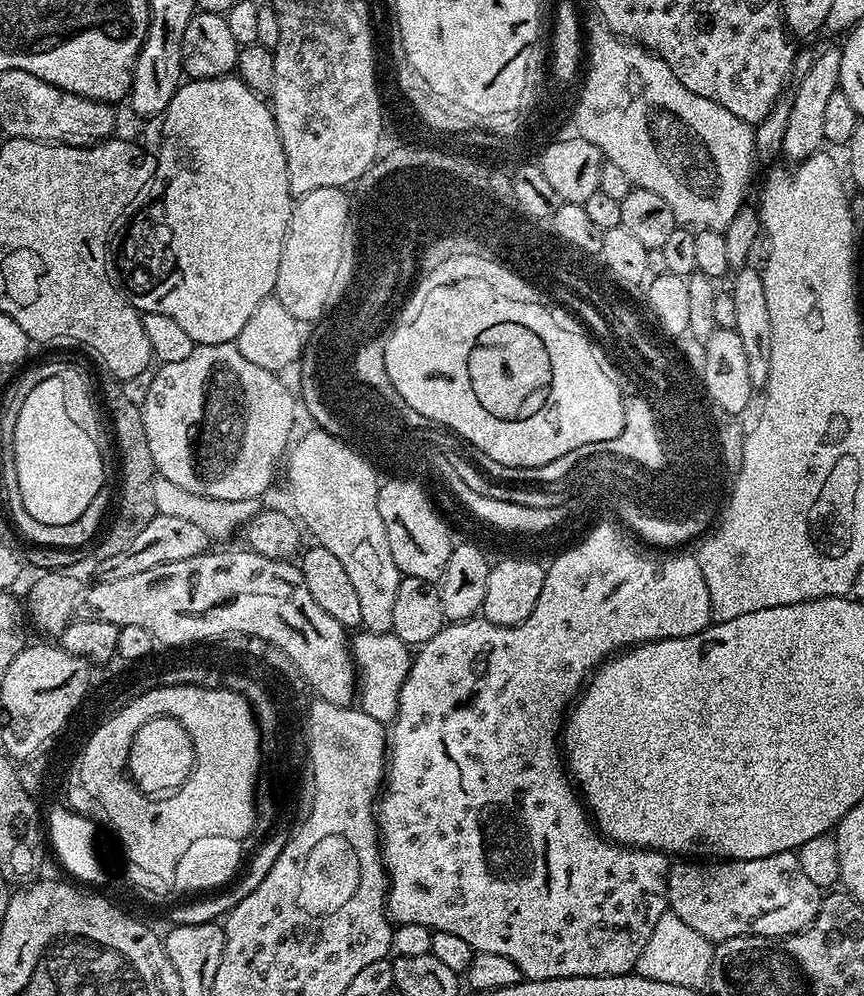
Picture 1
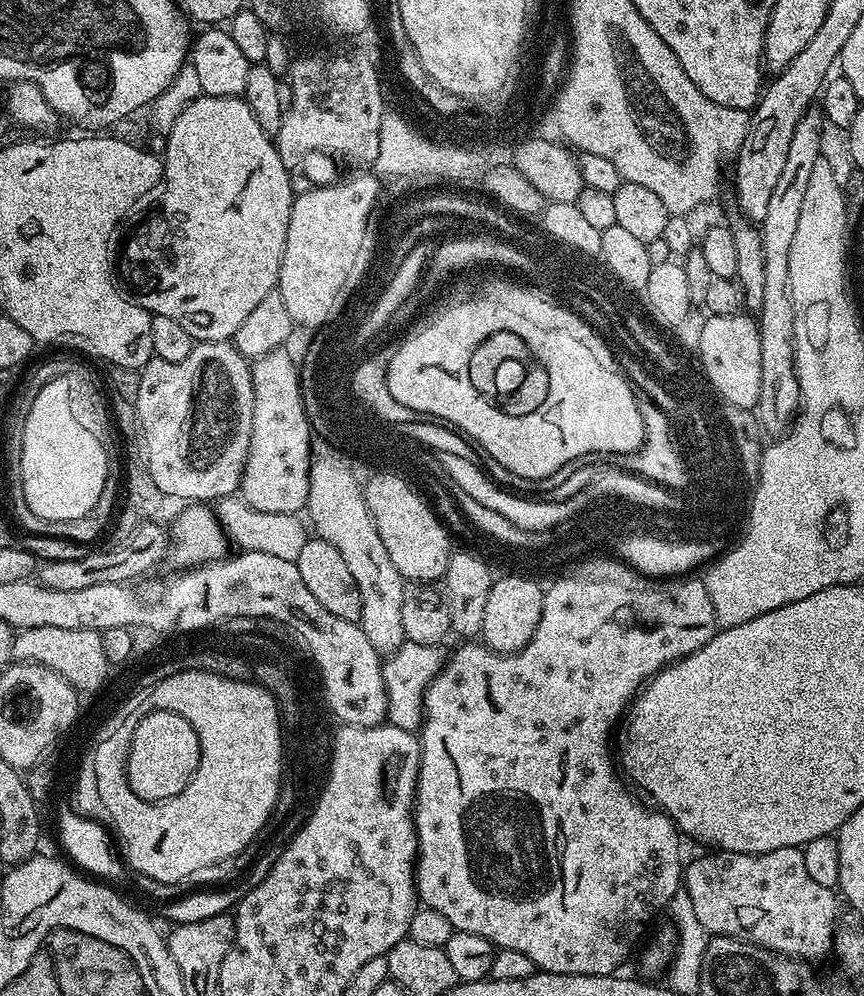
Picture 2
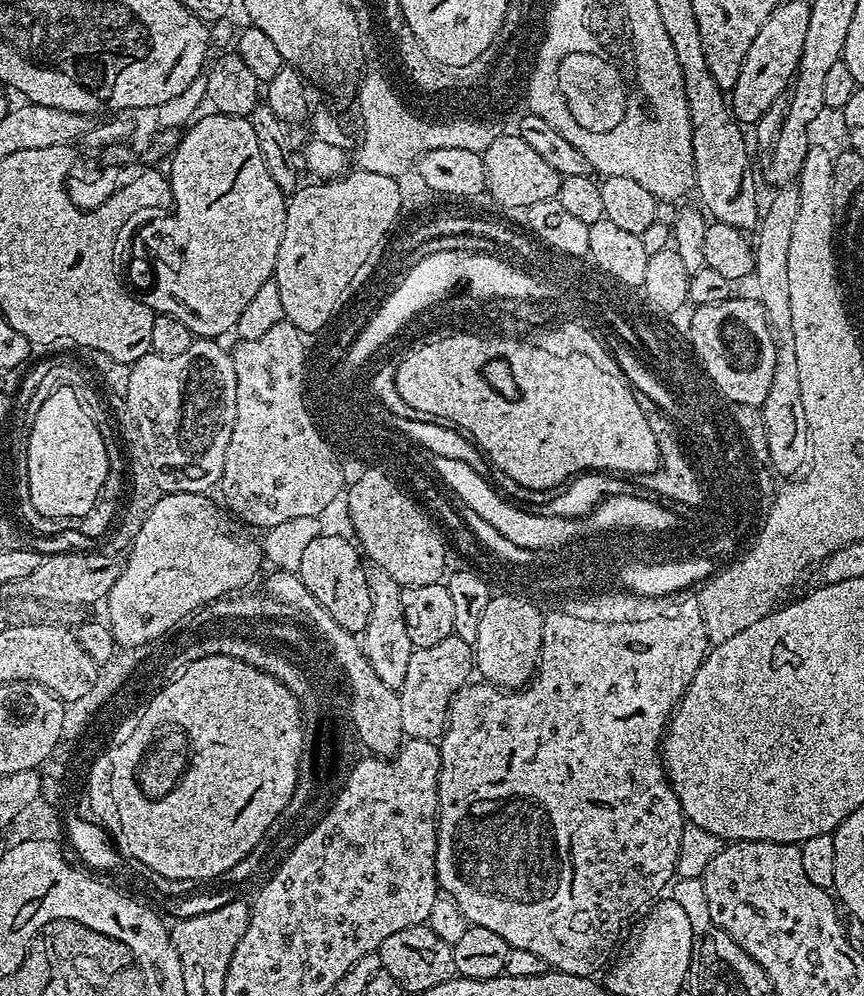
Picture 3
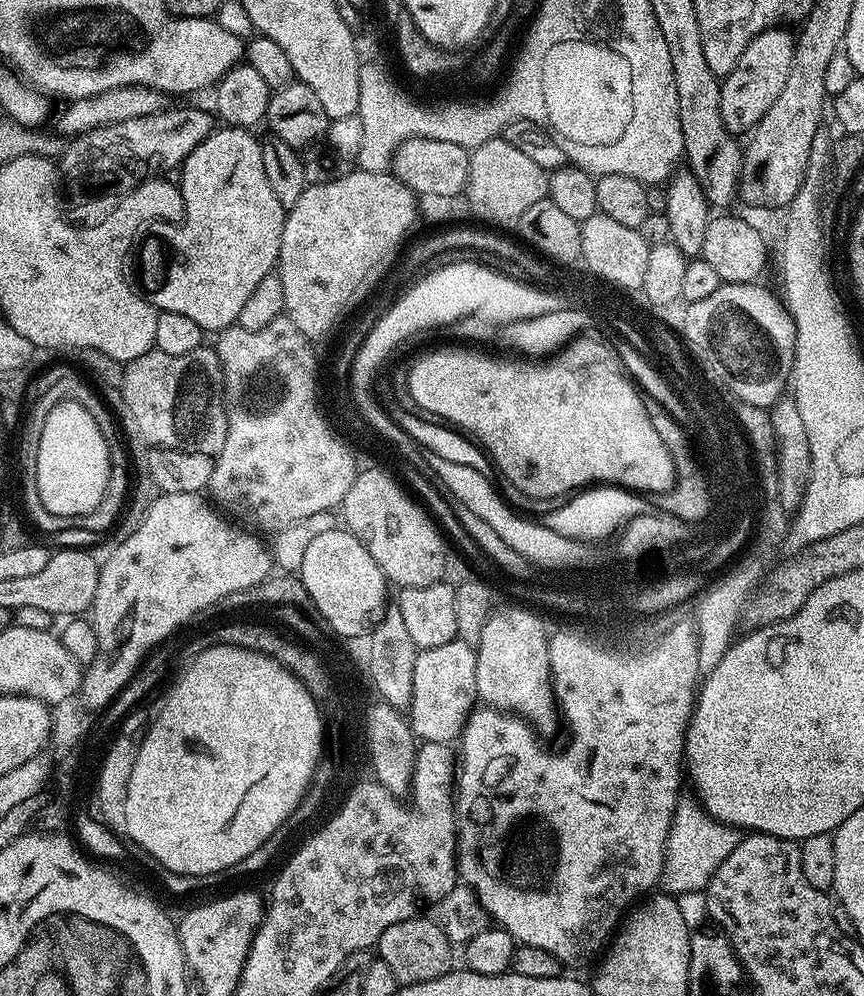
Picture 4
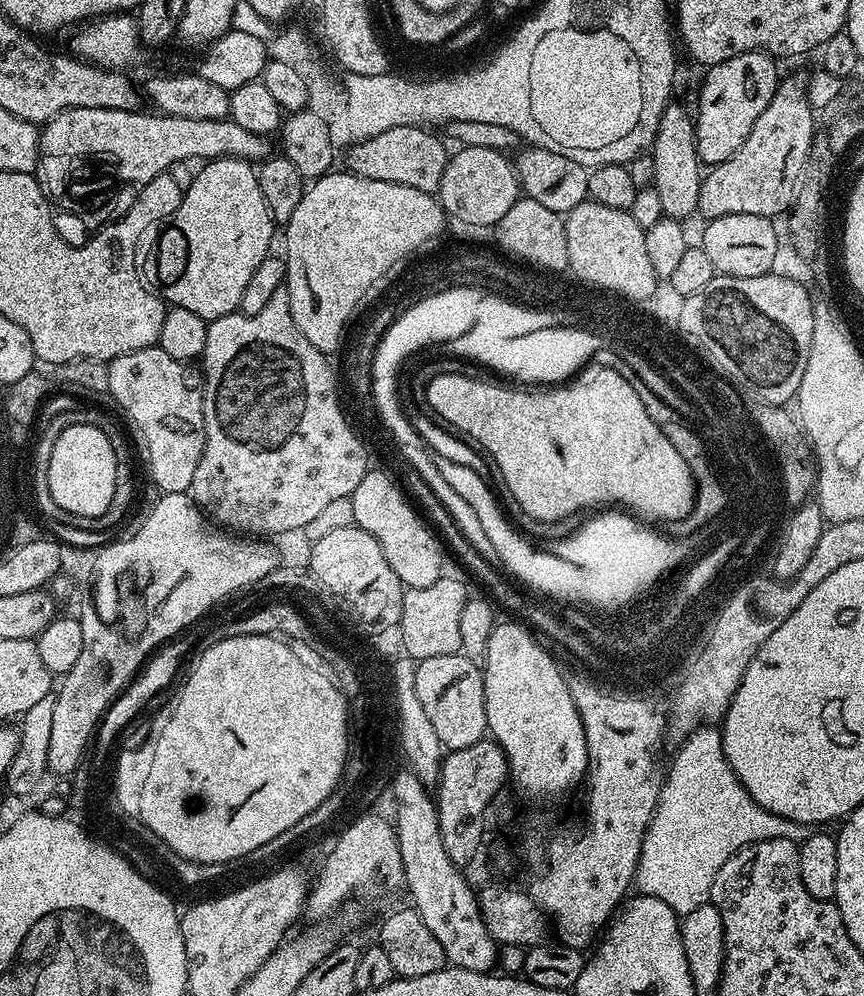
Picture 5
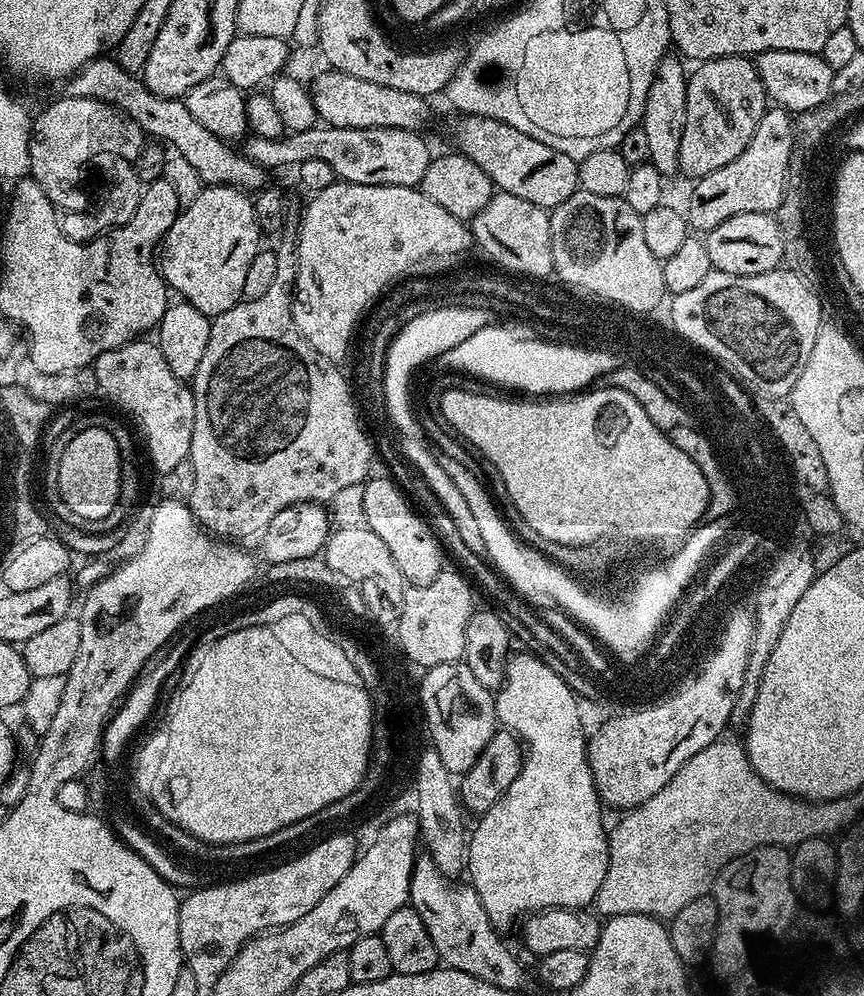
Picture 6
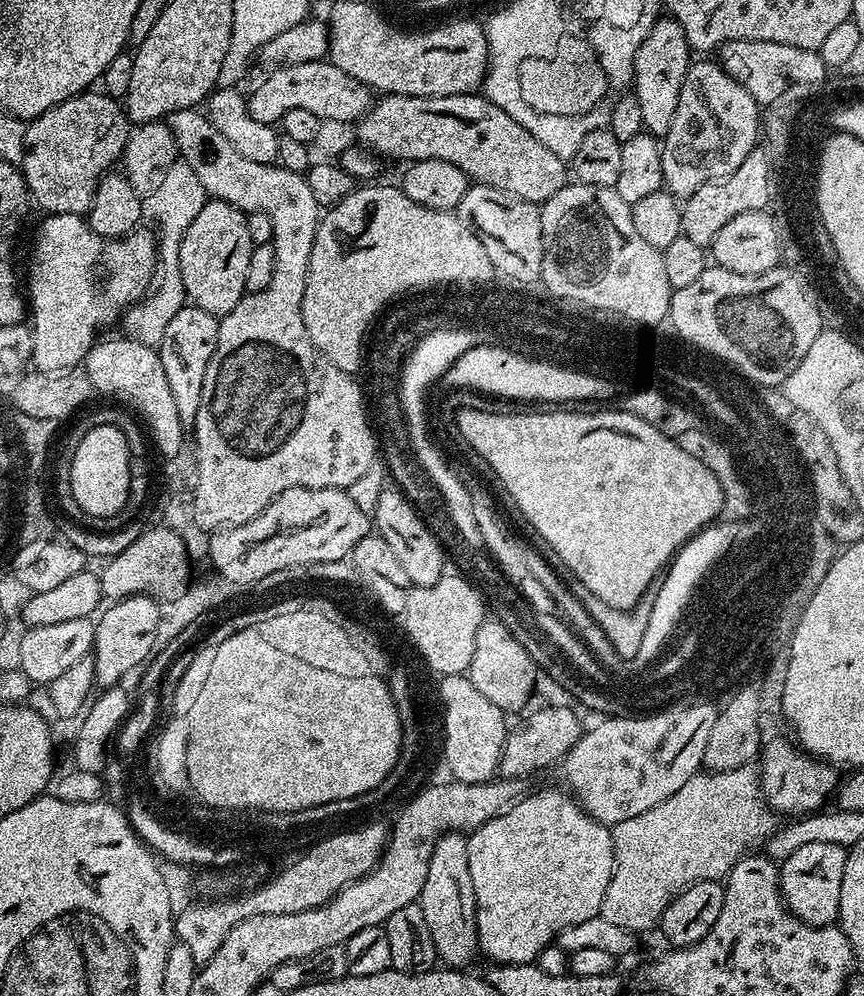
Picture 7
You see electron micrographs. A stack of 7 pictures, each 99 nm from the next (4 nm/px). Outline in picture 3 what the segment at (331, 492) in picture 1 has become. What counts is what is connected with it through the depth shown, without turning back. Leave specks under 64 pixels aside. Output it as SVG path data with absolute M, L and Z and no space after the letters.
M379 570L369 571L368 585L372 605L370 622L366 622L362 633L362 647L370 666L374 666L374 674L378 674L386 686L399 690L402 678L406 678L406 665L413 649L410 634L406 634L406 618L402 618L402 586L394 582L390 574Z

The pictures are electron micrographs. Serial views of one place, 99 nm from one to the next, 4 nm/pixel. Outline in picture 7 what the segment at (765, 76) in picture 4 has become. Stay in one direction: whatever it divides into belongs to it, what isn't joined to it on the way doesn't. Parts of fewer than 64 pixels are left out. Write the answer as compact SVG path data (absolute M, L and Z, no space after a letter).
M700 58L689 63L688 73L682 82L682 94L678 94L678 110L674 110L674 122L670 122L670 130L662 137L660 153L662 154L662 178L664 188L677 198L687 198L698 190L698 186L706 186L706 182L714 182L734 174L742 162L757 147L761 135L761 107L755 97L748 92L744 84L739 84L727 73L719 63L711 64L708 58Z

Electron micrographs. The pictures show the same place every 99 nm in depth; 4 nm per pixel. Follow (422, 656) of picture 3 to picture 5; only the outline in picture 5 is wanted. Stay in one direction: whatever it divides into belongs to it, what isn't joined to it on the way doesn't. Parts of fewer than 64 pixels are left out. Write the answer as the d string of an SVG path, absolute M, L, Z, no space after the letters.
M442 654L442 658L426 658L416 665L414 686L430 726L438 733L445 749L462 750L485 739L488 732L486 722L486 698L484 697L484 673L481 665L471 656Z

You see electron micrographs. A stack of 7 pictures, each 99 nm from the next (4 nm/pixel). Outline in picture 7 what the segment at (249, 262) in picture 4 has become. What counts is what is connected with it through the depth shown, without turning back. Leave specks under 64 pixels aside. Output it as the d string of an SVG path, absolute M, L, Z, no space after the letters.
M209 199L198 218L190 222L178 250L178 266L182 274L185 297L195 307L218 318L224 316L245 296L246 269L253 250L246 215L221 200Z

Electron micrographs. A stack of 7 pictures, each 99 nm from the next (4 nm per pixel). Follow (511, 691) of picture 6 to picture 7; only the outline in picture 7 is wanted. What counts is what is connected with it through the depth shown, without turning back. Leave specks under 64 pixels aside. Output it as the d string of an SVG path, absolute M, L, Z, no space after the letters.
M544 790L542 792L534 792L525 794L500 816L490 818L490 822L486 822L475 832L468 836L468 853L470 854L470 878L474 881L474 898L476 899L476 942L481 953L484 952L489 957L487 958L493 964L530 964L539 961L540 951L543 948L549 947L557 939L560 932L566 930L568 926L576 926L580 922L585 922L586 919L594 918L600 915L600 907L602 906L602 898L606 898L606 886L610 886L610 878L612 877L612 867L616 865L616 855L614 854L614 846L612 845L612 829L609 825L599 824L592 816L589 816L584 810L572 799L567 793L560 794L556 790Z

